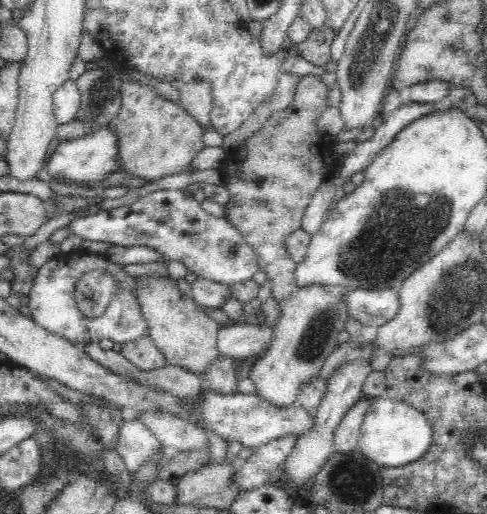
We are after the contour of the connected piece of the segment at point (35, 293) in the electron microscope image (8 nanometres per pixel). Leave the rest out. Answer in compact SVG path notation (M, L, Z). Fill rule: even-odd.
M81 250L69 252L67 259L50 259L44 266L38 267L32 288L25 298L25 310L36 324L77 345L88 342L98 343L103 338L123 345L149 334L147 320L142 314L140 303L135 295L136 283L136 277L126 273L122 265L110 262L103 254L90 252L84 254ZM96 269L107 270L114 276L119 284L119 291L101 317L86 318L77 307L74 288L76 281L80 280L84 273Z

